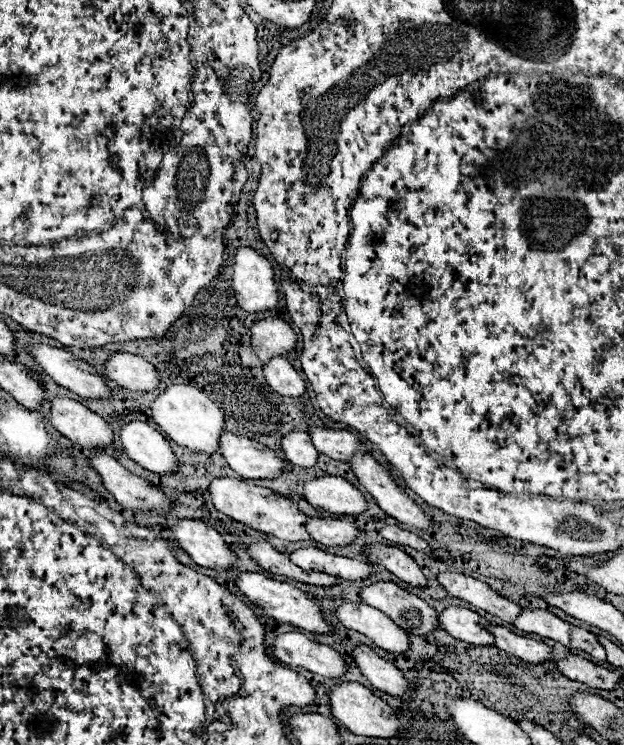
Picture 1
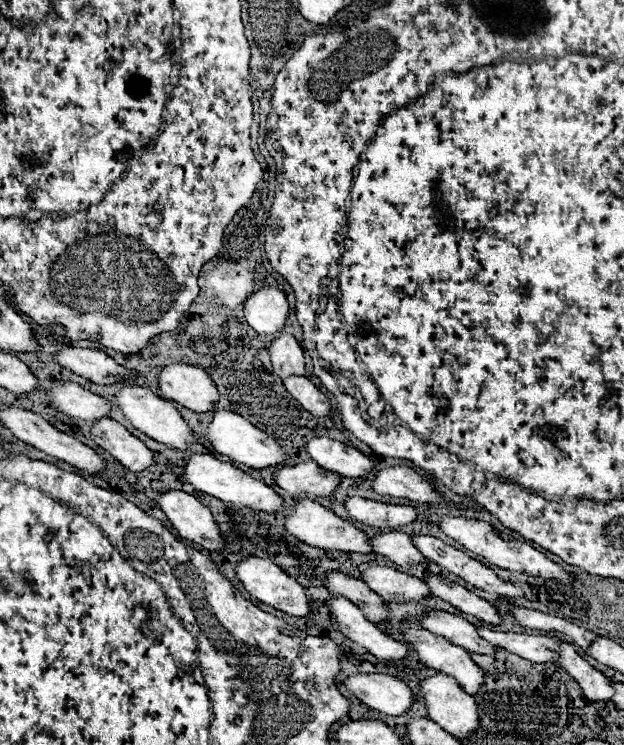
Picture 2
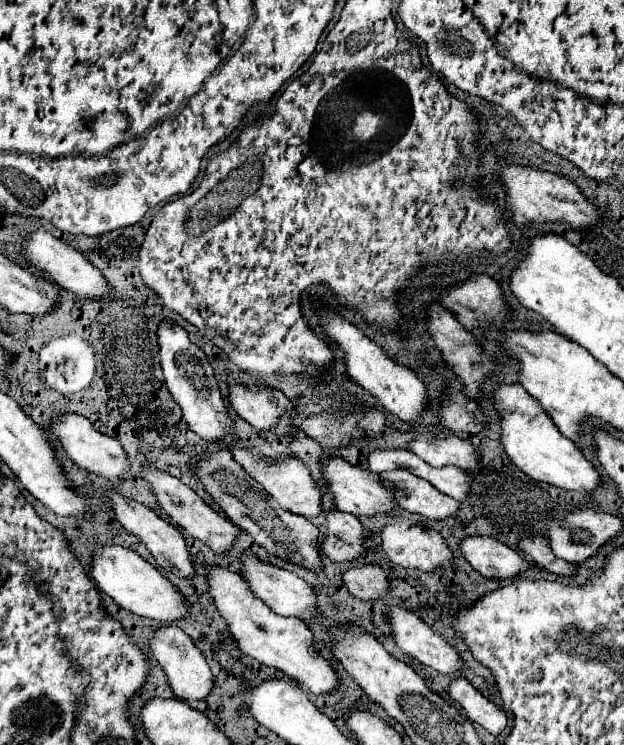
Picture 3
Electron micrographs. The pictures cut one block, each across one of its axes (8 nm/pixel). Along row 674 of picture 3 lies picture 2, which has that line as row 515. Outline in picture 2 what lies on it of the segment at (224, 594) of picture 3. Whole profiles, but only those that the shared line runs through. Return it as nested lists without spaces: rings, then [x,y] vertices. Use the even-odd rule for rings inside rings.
[[[300,500],[288,514],[286,514],[286,530],[296,536],[298,540],[318,546],[324,550],[342,550],[342,552],[356,552],[356,554],[370,554],[370,538],[366,532],[358,530],[354,524],[338,518],[332,510],[312,502],[312,500]]]

